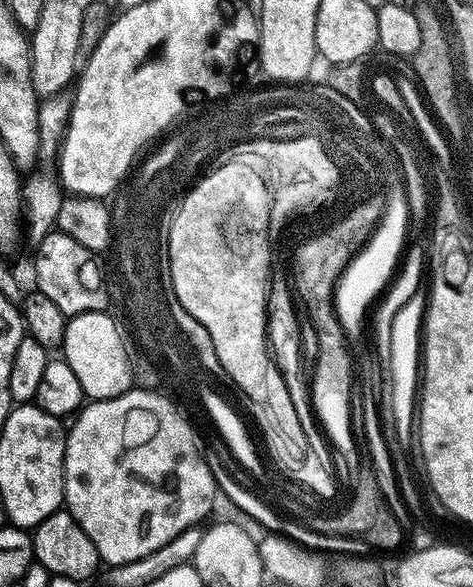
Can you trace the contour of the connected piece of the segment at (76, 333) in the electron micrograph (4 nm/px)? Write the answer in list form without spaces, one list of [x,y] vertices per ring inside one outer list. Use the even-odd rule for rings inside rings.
[[[101,310],[73,316],[67,322],[60,351],[66,363],[72,365],[87,400],[115,399],[131,390],[129,355],[121,339],[118,320],[113,314]]]

